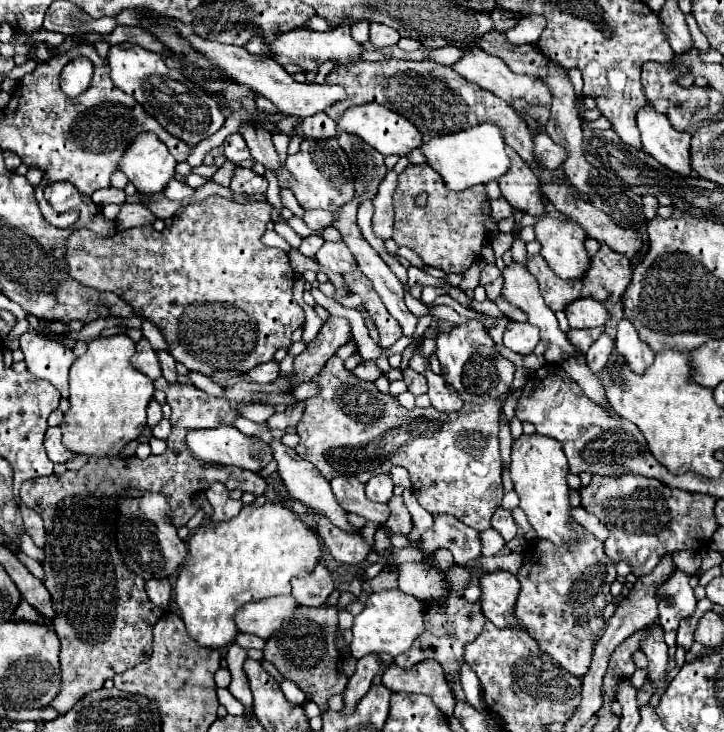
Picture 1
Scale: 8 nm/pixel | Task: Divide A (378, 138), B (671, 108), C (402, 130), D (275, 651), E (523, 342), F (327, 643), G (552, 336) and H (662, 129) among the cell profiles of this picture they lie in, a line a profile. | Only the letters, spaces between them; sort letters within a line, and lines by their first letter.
A C
B
D F
E
G
H

